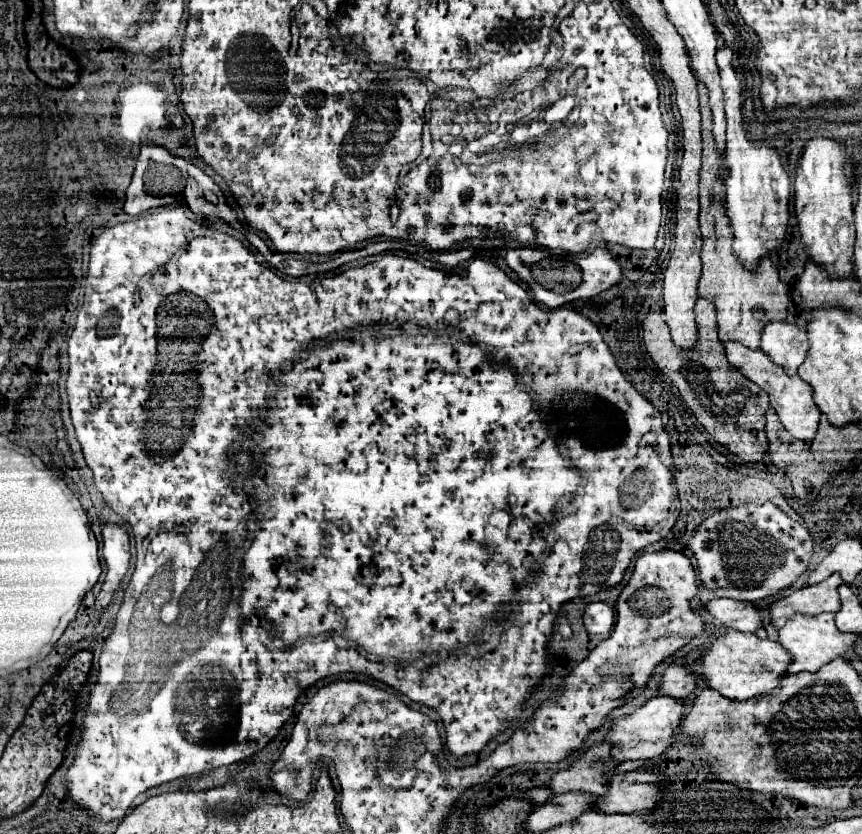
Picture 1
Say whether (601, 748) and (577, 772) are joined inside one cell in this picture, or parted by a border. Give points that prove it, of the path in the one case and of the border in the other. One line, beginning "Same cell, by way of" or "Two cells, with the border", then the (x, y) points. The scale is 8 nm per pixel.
Same cell, by way of (588, 762)

